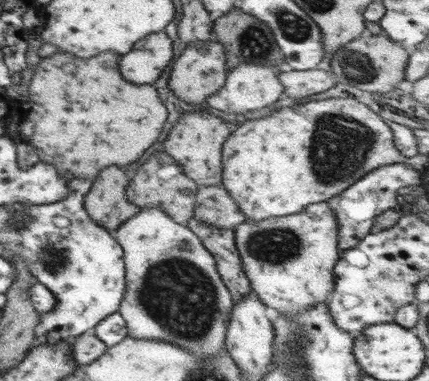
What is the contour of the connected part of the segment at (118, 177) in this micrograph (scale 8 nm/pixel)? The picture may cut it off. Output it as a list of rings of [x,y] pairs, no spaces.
[[[107,167],[85,194],[84,206],[89,217],[111,234],[121,223],[139,213],[140,208],[127,201],[127,186],[127,177],[121,169]]]

